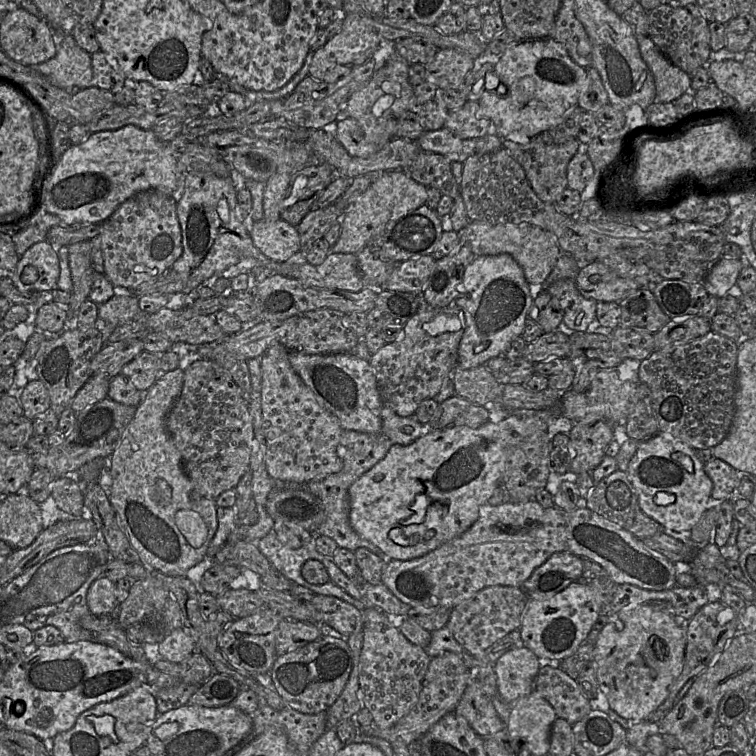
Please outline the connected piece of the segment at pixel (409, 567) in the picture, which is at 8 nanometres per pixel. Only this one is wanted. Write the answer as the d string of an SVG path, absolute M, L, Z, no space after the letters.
M536 500L508 501L480 506L477 520L461 535L436 549L410 560L388 560L382 583L402 602L414 607L454 608L482 589L495 585L522 587L532 572L556 552L567 552L598 563L616 584L630 584L648 590L666 590L677 585L674 563L650 550L641 539L610 520L580 505L572 511L543 507Z

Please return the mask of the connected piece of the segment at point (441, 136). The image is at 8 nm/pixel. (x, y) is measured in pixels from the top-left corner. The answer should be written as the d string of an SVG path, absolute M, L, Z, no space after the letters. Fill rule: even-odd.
M443 127L437 131L425 131L417 140L419 148L431 153L441 154L450 162L463 163L475 154L475 139L463 139Z

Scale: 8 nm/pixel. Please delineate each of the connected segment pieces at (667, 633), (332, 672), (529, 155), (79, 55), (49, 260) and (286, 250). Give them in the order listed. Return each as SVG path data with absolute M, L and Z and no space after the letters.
M648 604L623 608L617 612L615 621L602 628L593 651L598 685L611 709L627 719L629 727L646 721L646 718L665 701L672 684L682 672L685 649L686 630L675 621L672 615L655 610Z
M326 633L301 648L279 655L270 675L276 691L288 706L305 714L317 714L326 711L337 700L352 668L352 652L347 641Z
M502 139L502 146L523 167L526 177L536 195L543 202L554 204L567 189L567 167L572 157L583 149L577 139L569 139L561 144L545 143L542 139L533 139L527 144L520 144Z
M53 31L56 54L50 60L32 66L51 83L64 90L94 86L91 55L80 48L71 34Z
M48 240L35 243L20 257L13 275L13 284L21 292L50 292L57 289L60 276L58 250Z
M261 219L249 223L249 234L254 246L275 262L296 260L300 257L297 226L282 220Z

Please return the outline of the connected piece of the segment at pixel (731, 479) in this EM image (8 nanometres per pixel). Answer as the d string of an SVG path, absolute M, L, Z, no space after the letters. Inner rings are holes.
M714 457L704 464L704 470L713 484L712 502L719 503L725 499L730 499L733 490L739 484L740 472L723 460Z

